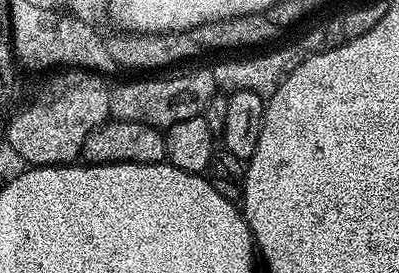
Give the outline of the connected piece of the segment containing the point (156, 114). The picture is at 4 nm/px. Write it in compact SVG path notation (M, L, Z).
M207 66L185 71L182 75L165 77L133 77L130 83L114 86L109 93L109 113L113 119L146 123L158 129L167 129L186 115L204 112L218 90L212 70Z

